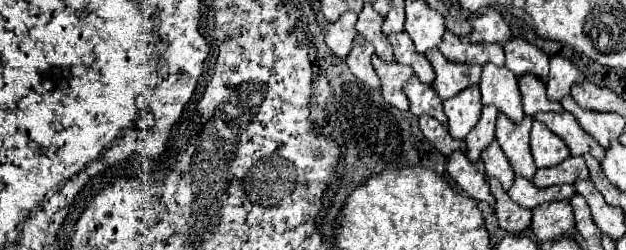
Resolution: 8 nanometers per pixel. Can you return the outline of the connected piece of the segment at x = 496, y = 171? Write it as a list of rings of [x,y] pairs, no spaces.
[[[493,141],[493,143],[483,151],[481,161],[485,163],[485,173],[487,173],[489,177],[499,179],[501,185],[503,185],[503,189],[509,191],[509,187],[511,187],[513,181],[515,181],[515,173],[513,173],[513,169],[511,169],[511,165],[509,165],[505,153],[499,149],[499,143],[497,143],[497,141]]]

